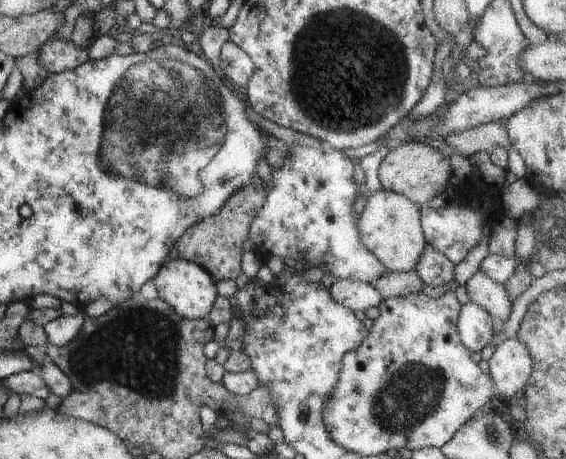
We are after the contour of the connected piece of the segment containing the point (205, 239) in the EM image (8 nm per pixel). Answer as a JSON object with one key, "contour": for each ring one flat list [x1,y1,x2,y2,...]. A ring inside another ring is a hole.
{"contour":[[247,183,236,190,215,214,202,218,185,229,174,244,178,258,202,266,215,281,235,280,241,273,239,267,243,254,241,244,248,238,250,222,263,206,267,193,263,184,254,185,253,183]]}

